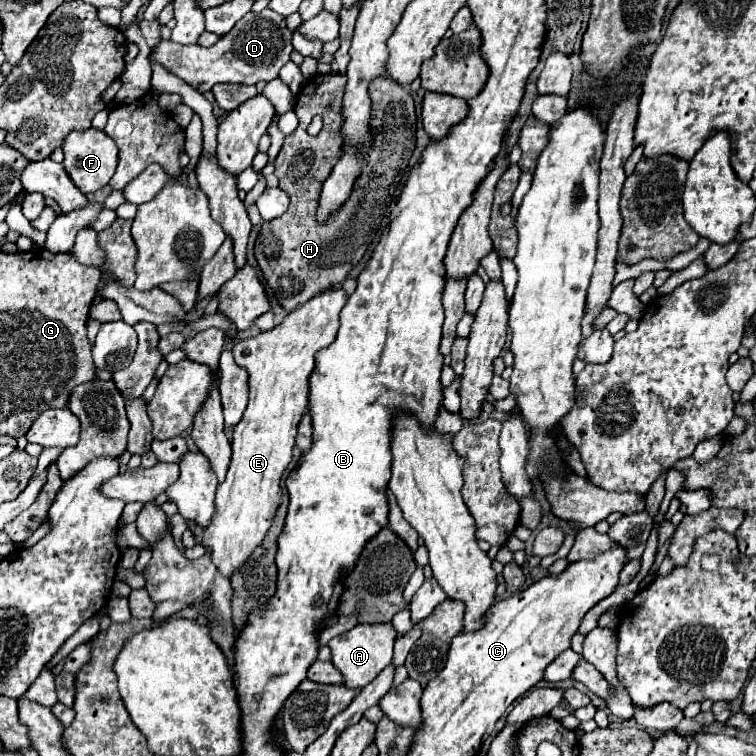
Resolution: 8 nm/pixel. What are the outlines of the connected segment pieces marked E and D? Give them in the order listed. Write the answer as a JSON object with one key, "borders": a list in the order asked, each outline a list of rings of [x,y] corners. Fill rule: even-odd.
{"borders":[[[[325,290],[323,294],[311,298],[303,306],[295,308],[285,320],[275,326],[273,330],[261,332],[255,338],[249,340],[235,340],[235,362],[249,372],[249,404],[247,410],[241,418],[241,422],[233,428],[233,438],[231,438],[231,464],[227,470],[225,482],[217,486],[217,512],[215,518],[211,520],[211,526],[203,532],[203,544],[213,550],[213,562],[219,568],[223,576],[231,576],[245,560],[259,542],[263,542],[273,516],[275,516],[275,506],[281,502],[281,476],[287,464],[291,462],[293,456],[293,446],[295,446],[295,434],[297,434],[297,424],[303,412],[307,410],[309,404],[309,376],[315,366],[315,354],[329,346],[339,328],[339,312],[347,302],[347,294],[343,290]]],[[[265,8],[259,14],[249,12],[241,18],[235,28],[221,36],[213,46],[203,48],[199,44],[183,46],[171,40],[163,40],[155,48],[155,58],[175,76],[191,84],[197,92],[209,92],[219,82],[237,82],[237,84],[257,84],[261,80],[269,82],[277,78],[281,66],[287,62],[287,30],[271,30],[271,28],[287,28],[285,18]]]]}

